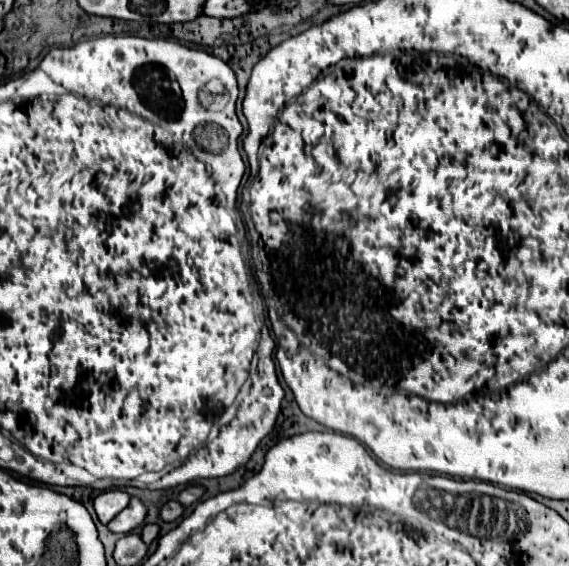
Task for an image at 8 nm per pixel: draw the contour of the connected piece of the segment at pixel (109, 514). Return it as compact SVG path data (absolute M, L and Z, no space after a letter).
M107 490L107 492L101 492L95 500L93 500L93 508L95 508L95 514L99 518L101 524L109 524L123 508L127 508L129 504L129 496L121 490Z

